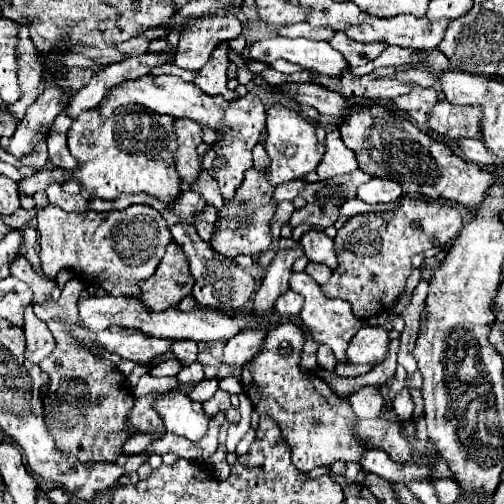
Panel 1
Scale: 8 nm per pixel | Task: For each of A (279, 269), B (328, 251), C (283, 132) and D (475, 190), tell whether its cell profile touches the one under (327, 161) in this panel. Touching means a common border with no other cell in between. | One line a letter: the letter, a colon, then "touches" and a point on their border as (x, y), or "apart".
A: apart
B: apart
C: touches (318, 163)
D: touches (348, 146)

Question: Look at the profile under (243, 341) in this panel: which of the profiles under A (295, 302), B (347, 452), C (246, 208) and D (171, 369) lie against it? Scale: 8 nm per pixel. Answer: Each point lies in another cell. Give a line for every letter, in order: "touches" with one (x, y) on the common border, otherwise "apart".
A: apart
B: touches (258, 349)
C: apart
D: apart

